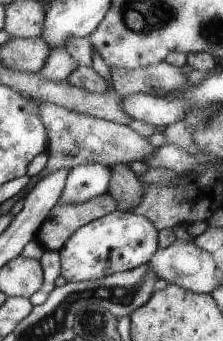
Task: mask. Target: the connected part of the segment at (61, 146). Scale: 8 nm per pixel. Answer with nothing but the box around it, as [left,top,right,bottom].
[32,99,154,185]

